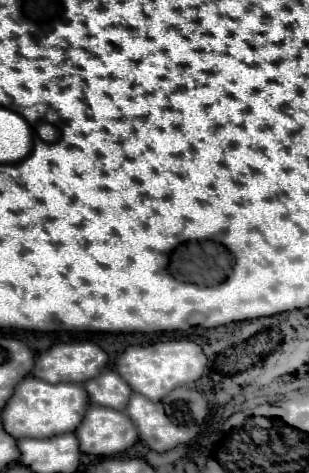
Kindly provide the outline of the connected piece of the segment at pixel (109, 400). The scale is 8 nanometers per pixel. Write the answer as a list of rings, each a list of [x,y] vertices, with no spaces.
[[[104,370],[94,380],[86,380],[84,388],[88,392],[90,404],[108,406],[114,410],[124,410],[132,394],[130,386],[114,370]]]

